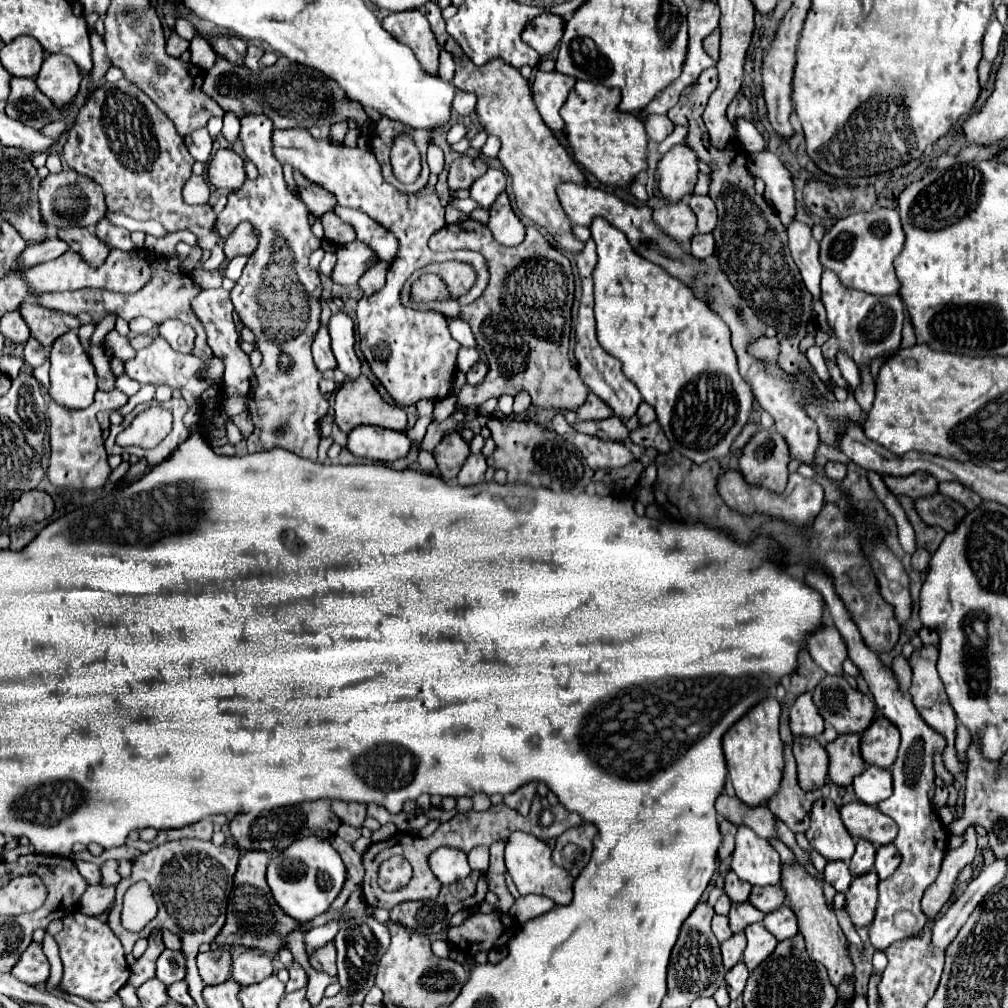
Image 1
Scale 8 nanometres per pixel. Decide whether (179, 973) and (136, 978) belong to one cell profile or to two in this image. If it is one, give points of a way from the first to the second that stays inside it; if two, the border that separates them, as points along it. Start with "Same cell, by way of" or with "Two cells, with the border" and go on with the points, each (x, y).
Two cells, with the border (156, 977), (157, 960), (159, 959), (159, 956), (163, 953), (163, 950), (166, 949)

